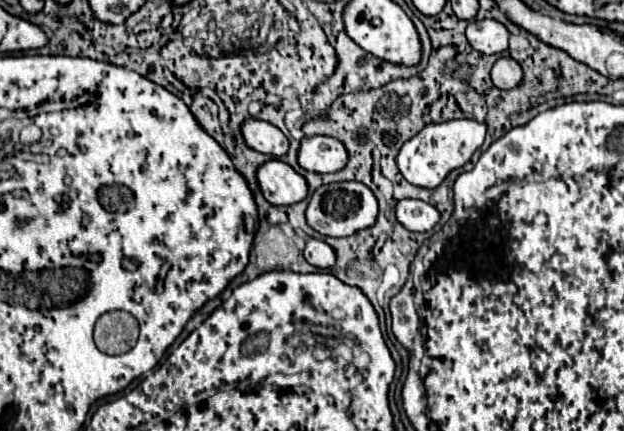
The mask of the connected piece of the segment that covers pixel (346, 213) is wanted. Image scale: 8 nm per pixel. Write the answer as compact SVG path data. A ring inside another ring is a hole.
M344 181L344 183L330 183L322 185L314 191L308 209L306 209L306 221L308 225L328 237L348 237L360 229L366 229L374 225L378 213L378 201L374 193L358 181Z

